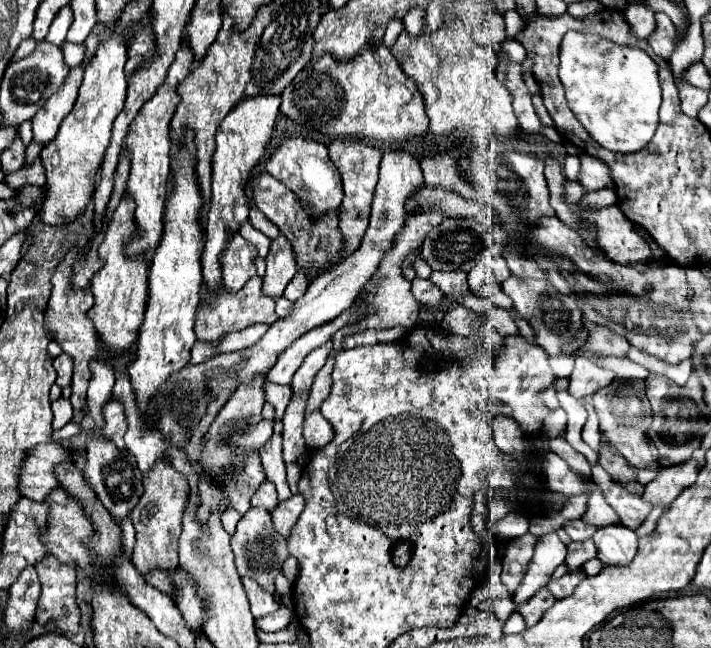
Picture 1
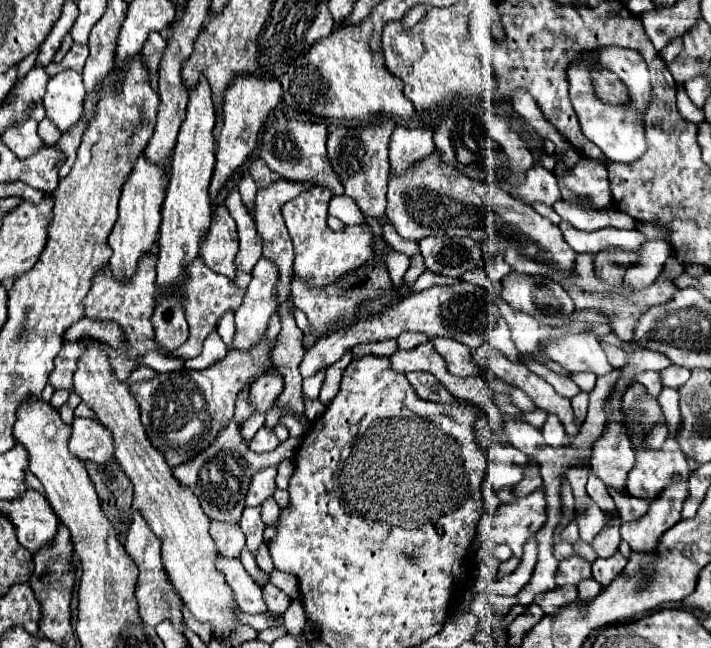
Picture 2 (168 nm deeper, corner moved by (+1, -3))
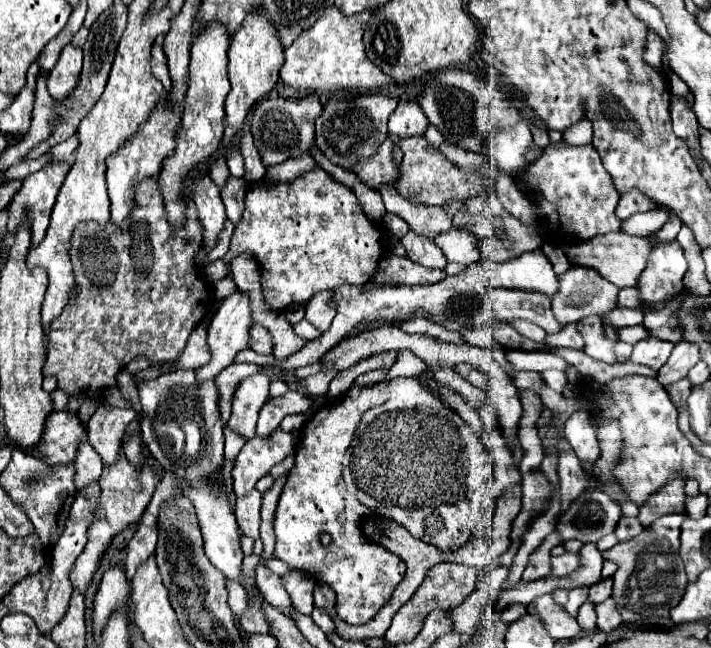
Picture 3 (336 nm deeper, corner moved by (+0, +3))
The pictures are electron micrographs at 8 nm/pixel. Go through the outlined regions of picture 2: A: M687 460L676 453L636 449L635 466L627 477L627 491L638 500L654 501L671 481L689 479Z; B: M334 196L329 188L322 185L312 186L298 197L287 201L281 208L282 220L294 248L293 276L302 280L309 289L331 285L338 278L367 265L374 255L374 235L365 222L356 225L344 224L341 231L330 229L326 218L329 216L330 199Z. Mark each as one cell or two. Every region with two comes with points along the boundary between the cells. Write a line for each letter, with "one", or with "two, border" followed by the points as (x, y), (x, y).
A: one
B: one

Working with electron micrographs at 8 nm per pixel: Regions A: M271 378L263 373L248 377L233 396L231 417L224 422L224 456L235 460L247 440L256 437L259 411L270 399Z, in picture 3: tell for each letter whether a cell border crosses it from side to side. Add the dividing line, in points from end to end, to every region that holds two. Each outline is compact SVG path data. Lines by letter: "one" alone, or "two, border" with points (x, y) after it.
A: two, border (225, 422), (236, 432), (248, 439)

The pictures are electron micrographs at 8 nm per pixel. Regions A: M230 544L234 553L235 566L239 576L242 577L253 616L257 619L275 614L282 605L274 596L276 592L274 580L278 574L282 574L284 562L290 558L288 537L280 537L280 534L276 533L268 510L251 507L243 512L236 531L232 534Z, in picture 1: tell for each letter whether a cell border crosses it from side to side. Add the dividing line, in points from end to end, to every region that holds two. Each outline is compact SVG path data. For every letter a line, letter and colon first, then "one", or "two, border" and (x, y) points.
A: two, border (242, 577), (252, 578), (263, 589), (273, 594)

